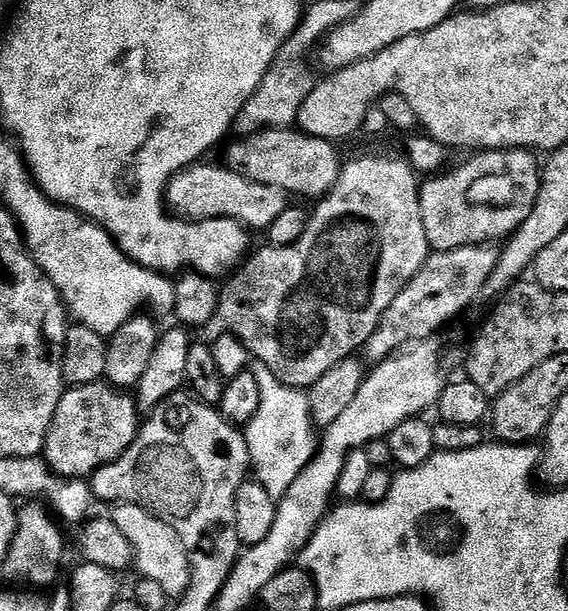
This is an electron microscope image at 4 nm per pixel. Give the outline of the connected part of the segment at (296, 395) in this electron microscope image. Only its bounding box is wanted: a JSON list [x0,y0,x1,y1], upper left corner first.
[245,362,317,498]

